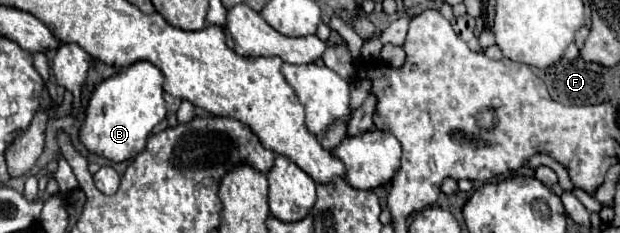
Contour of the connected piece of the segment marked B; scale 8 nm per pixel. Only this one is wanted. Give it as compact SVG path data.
M135 62L119 74L103 80L93 90L85 110L83 126L79 128L81 144L111 162L125 162L143 152L151 130L165 118L163 74L151 62Z

